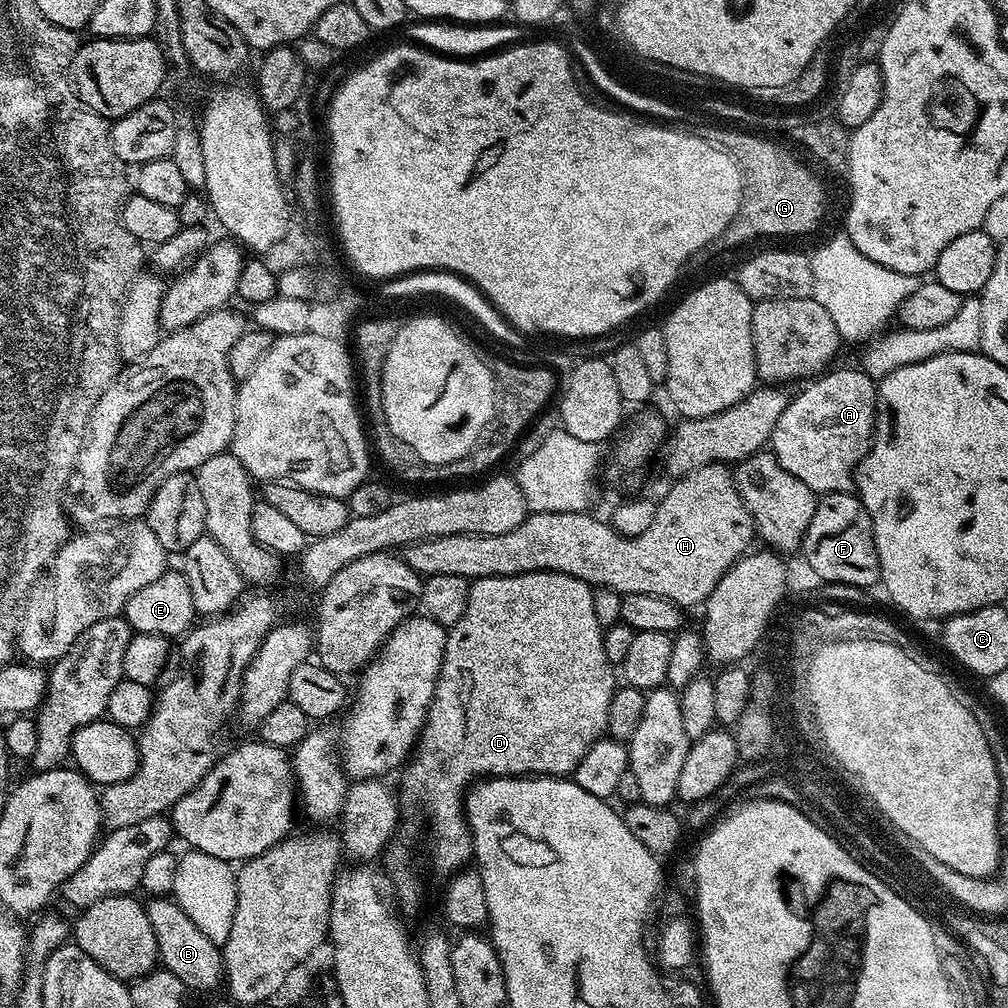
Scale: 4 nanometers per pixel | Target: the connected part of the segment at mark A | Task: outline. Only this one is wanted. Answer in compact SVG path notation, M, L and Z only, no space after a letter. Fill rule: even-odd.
M840 368L837 372L828 370L811 382L805 383L801 387L805 388L797 396L795 393L789 399L786 410L782 410L782 418L778 418L778 426L774 426L772 431L772 455L778 458L778 462L785 470L790 470L790 474L794 474L794 478L806 482L806 486L810 486L810 490L817 494L852 492L856 488L856 470L860 467L860 460L872 445L878 411L877 385L867 372L856 368Z

